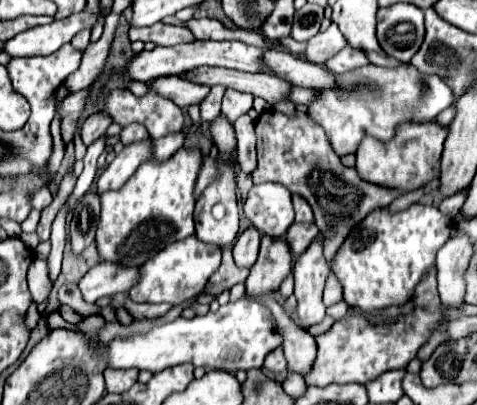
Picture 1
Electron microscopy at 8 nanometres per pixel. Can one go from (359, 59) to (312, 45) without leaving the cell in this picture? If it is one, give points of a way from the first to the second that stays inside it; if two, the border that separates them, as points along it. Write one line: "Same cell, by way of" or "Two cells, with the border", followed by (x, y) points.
Two cells, with the border (324, 66), (325, 62), (329, 60), (329, 58), (335, 56), (337, 52), (340, 52), (343, 48), (345, 48), (345, 46), (348, 45)

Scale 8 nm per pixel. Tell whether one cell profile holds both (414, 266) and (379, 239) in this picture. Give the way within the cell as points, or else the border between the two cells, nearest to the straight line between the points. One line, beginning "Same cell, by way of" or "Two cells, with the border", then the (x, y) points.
Same cell, by way of (416, 263), (406, 247), (388, 240)

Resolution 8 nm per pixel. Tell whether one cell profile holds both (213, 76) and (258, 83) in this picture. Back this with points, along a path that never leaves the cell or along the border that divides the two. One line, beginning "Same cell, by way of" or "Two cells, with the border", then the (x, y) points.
Same cell, by way of (235, 78)

